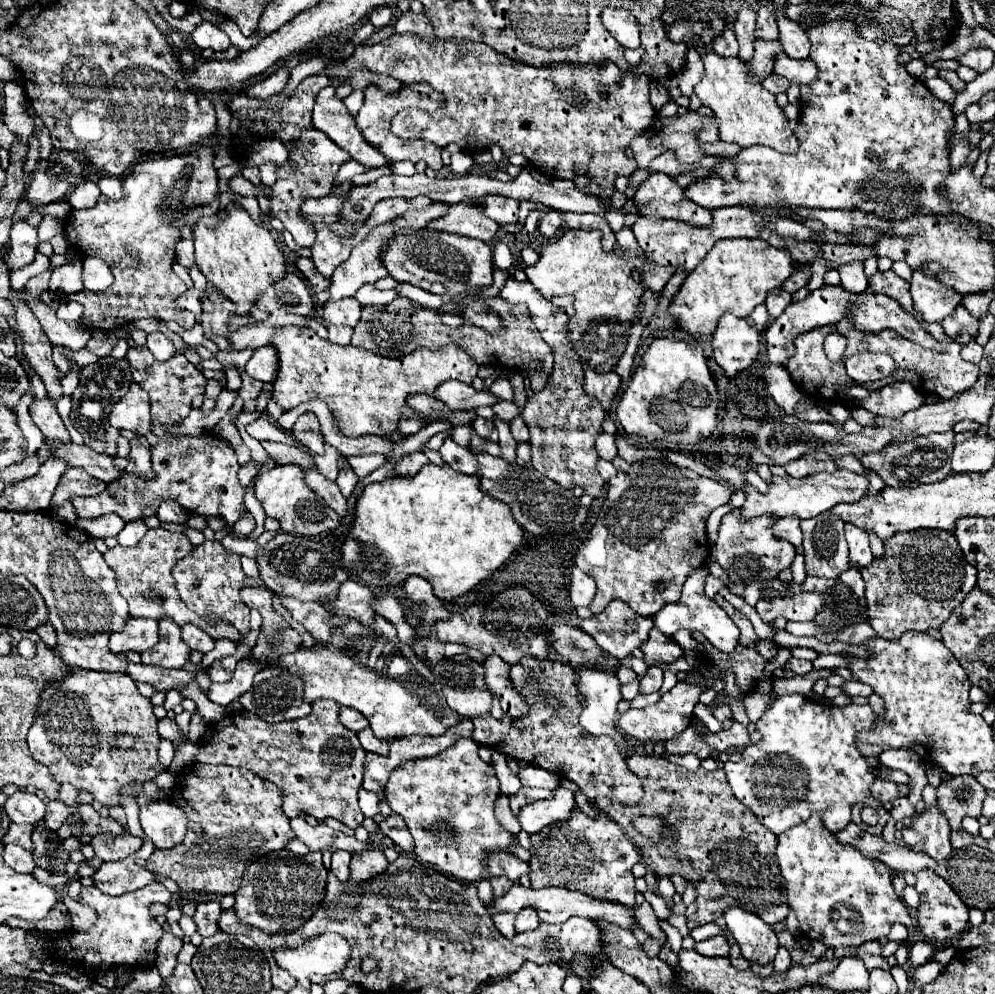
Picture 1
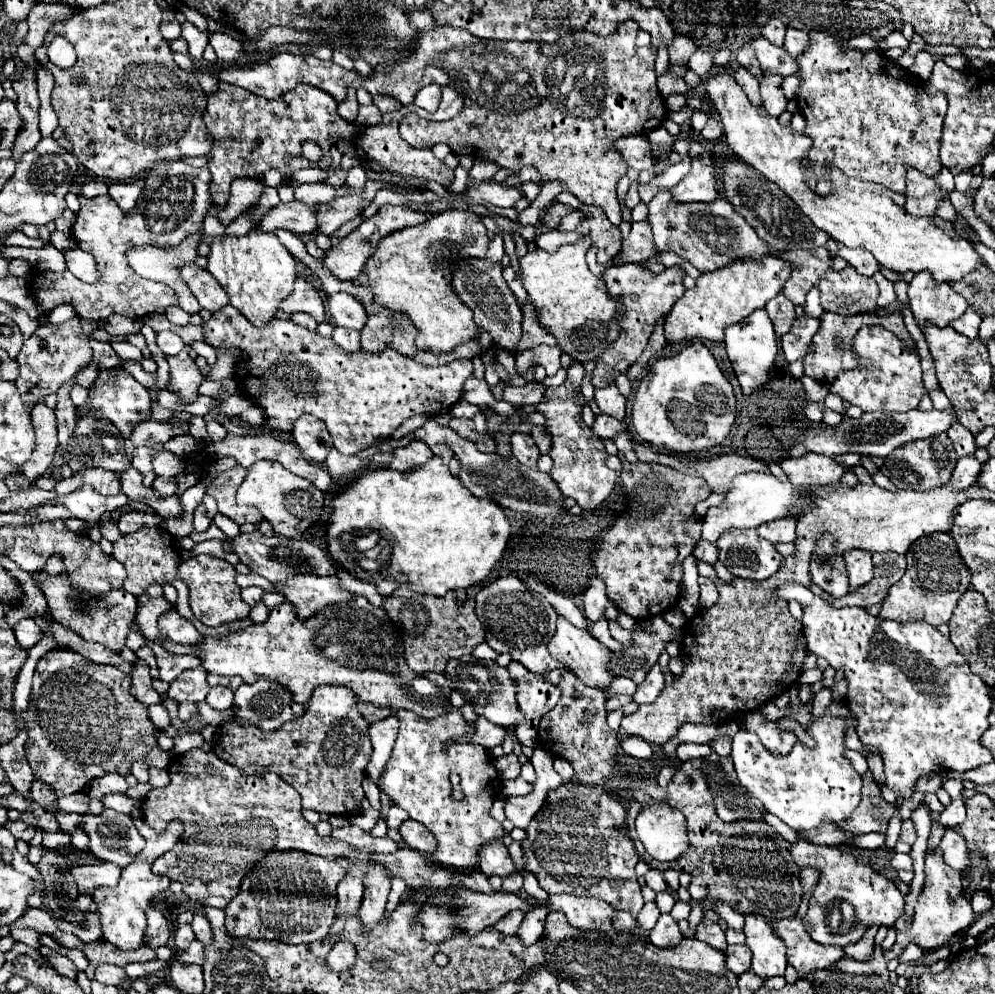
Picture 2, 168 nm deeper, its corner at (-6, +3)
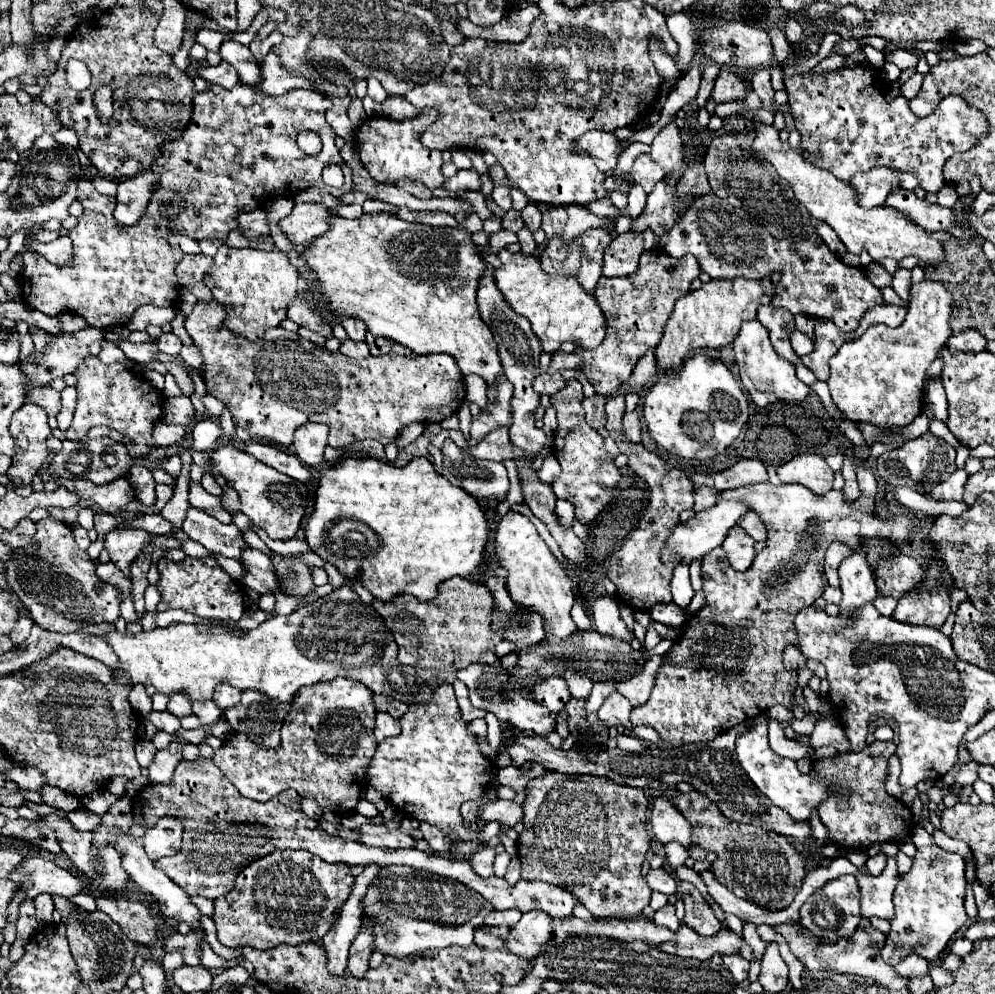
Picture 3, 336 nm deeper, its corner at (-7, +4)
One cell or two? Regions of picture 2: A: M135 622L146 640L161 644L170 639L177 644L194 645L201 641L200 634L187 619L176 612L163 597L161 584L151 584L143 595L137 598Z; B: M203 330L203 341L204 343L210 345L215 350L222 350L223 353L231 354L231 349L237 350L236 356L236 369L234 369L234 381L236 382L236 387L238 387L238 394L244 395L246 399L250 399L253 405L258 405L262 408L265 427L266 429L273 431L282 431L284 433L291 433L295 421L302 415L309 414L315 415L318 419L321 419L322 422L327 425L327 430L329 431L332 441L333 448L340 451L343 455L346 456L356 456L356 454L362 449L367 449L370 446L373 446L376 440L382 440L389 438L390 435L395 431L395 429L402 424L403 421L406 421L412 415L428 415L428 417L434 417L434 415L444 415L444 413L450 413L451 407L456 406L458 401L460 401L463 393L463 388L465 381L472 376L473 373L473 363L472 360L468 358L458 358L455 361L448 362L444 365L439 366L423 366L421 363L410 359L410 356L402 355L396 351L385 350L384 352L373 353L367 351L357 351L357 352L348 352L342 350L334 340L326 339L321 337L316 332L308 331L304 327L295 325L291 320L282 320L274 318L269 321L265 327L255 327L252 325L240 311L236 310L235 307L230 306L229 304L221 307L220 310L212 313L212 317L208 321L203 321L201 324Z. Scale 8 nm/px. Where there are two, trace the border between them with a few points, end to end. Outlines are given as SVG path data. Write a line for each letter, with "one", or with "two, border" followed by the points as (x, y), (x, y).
A: two, border (171, 607), (158, 617), (156, 624), (159, 631), (167, 638)
B: one

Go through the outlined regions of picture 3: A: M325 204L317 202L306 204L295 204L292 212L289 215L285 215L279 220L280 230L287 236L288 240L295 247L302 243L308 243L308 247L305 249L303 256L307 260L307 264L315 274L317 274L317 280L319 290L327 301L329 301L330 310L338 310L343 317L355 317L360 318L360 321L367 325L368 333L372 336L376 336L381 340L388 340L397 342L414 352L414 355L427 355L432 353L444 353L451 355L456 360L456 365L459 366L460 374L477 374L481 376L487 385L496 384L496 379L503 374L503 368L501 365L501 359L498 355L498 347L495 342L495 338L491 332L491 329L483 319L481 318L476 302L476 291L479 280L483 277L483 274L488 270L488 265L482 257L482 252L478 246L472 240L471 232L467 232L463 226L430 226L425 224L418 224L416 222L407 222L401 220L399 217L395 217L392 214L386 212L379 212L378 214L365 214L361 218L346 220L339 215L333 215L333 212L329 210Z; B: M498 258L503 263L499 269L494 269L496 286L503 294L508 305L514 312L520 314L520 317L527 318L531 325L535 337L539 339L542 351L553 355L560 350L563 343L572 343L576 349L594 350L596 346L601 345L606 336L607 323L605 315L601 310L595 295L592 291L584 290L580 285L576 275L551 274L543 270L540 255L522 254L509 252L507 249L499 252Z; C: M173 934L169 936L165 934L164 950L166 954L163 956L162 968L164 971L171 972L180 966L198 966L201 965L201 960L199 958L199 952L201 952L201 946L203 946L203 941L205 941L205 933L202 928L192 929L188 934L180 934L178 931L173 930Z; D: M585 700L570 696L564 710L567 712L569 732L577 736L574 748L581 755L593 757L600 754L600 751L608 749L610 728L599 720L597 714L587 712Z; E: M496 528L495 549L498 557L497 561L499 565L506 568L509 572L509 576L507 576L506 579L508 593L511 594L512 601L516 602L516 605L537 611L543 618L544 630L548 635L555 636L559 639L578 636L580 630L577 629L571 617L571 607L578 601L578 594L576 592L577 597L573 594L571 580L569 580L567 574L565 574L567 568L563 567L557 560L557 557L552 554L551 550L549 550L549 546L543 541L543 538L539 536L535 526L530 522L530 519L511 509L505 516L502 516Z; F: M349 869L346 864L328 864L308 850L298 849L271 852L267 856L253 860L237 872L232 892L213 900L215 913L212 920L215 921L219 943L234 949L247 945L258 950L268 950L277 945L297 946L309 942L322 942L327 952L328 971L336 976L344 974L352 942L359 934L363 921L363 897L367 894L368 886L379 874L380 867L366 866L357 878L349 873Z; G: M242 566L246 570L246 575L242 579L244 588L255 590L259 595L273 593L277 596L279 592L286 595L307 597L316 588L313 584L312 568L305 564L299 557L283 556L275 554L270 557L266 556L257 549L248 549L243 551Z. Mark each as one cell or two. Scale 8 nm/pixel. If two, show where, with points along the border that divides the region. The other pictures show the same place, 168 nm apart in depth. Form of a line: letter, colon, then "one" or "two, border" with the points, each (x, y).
A: two, border (332, 214), (327, 230), (318, 235), (309, 244)
B: one
C: two, border (166, 951), (171, 948), (178, 948), (182, 952), (185, 964)
D: one
E: one
F: two, border (355, 878), (346, 900), (340, 906), (337, 917), (323, 935), (322, 941)
G: two, border (271, 557), (270, 559), (278, 576), (279, 589), (281, 591)

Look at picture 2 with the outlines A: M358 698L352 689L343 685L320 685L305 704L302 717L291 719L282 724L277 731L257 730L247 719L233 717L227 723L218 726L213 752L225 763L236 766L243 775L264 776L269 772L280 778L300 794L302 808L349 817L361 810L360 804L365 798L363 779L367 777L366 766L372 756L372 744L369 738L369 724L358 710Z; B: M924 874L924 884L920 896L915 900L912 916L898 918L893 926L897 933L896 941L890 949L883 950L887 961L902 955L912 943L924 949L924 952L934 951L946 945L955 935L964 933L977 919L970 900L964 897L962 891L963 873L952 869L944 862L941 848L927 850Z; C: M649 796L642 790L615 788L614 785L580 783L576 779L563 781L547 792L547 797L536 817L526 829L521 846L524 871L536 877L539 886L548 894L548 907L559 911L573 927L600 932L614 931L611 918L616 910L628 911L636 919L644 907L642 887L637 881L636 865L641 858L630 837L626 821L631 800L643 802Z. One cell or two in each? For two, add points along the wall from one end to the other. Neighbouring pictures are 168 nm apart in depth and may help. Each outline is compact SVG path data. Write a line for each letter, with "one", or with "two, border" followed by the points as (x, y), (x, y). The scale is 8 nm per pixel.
A: one
B: one
C: two, border (548, 894), (565, 892), (594, 896), (607, 902), (615, 910)

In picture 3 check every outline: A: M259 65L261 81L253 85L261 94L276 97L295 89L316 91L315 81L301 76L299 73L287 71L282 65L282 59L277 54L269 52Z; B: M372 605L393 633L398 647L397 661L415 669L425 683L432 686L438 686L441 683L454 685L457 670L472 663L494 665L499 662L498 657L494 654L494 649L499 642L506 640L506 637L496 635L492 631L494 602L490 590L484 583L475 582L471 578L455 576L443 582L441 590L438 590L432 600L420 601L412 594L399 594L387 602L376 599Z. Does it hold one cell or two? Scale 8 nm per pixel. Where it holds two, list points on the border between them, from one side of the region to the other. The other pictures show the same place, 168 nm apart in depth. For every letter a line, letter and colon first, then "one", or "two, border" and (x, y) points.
A: one
B: one

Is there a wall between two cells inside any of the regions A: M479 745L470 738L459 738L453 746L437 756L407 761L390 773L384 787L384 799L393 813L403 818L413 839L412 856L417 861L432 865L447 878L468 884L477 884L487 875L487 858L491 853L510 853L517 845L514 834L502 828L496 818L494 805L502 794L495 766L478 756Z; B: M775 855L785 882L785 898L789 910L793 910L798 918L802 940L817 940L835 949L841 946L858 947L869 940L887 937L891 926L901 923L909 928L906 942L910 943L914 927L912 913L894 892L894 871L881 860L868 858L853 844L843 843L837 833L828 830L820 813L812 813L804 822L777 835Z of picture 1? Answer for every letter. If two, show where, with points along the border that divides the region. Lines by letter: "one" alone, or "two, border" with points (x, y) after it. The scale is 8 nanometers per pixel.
A: one
B: one

